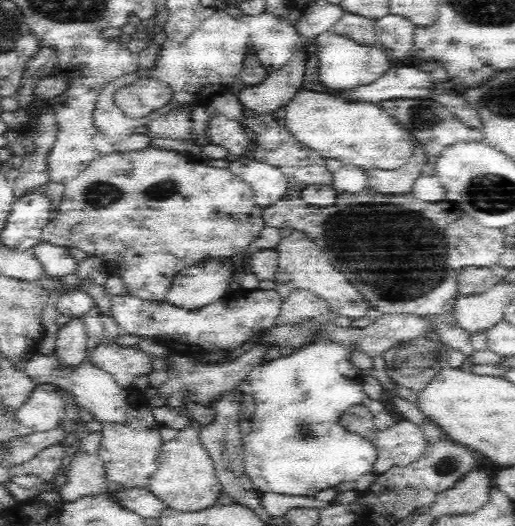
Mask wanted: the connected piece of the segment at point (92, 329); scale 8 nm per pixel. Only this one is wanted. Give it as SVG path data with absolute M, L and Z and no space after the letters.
M94 302L92 308L83 315L85 326L87 326L87 360L91 363L90 355L99 343L113 343L121 333L119 324L113 316L103 315L99 305Z

